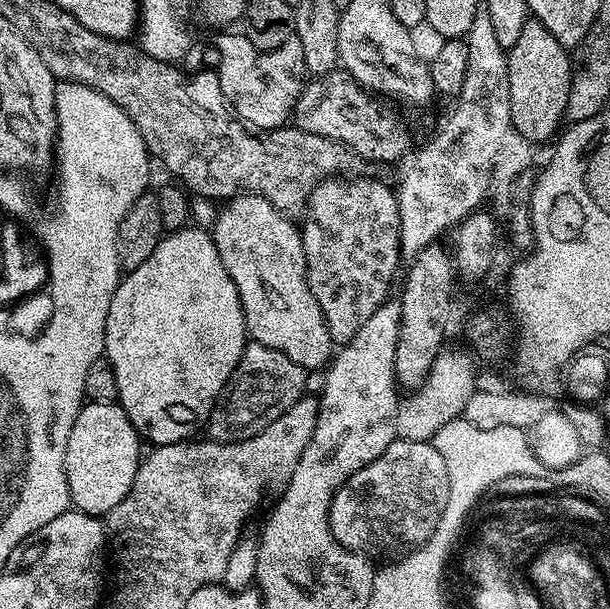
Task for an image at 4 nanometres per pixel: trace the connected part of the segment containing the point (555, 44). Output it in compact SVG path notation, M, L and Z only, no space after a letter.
M531 19L524 23L520 39L516 39L506 54L511 121L524 139L537 143L549 142L549 137L553 138L563 124L572 80L570 57L566 53L569 53L567 46L561 45L548 27Z

